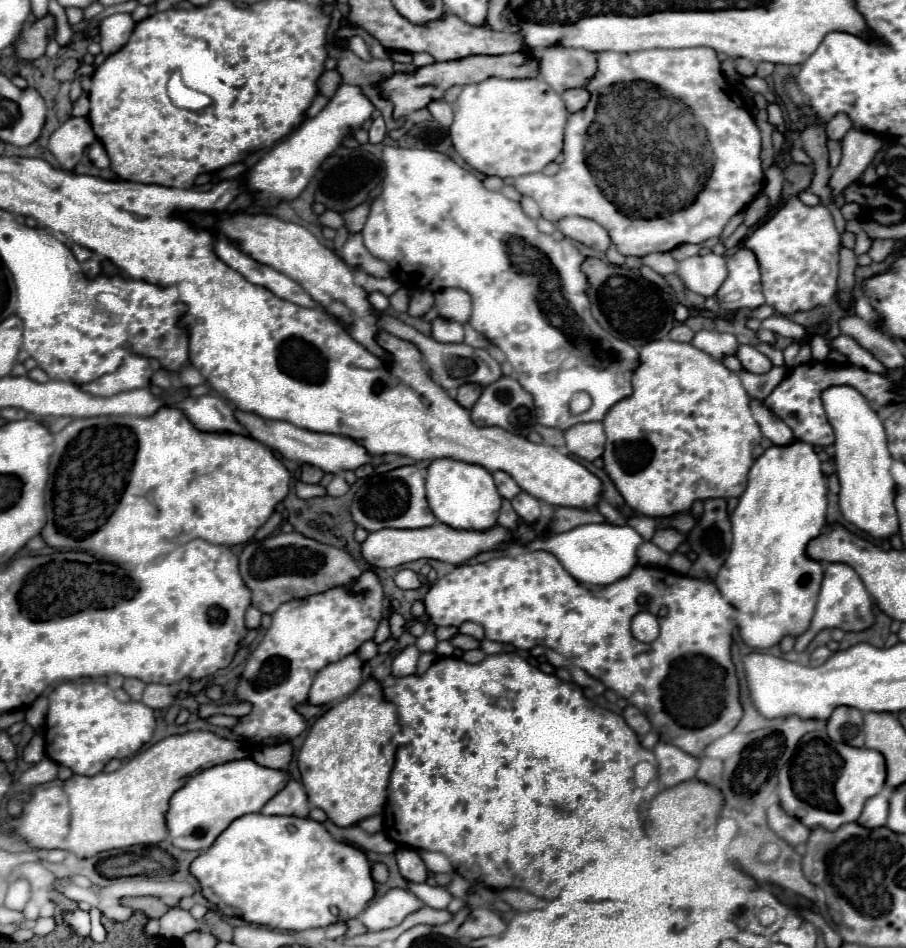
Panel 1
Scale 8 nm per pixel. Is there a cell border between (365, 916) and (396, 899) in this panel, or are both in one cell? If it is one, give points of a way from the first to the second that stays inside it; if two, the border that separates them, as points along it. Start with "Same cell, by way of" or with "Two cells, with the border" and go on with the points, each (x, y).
Same cell, by way of (383, 906)

